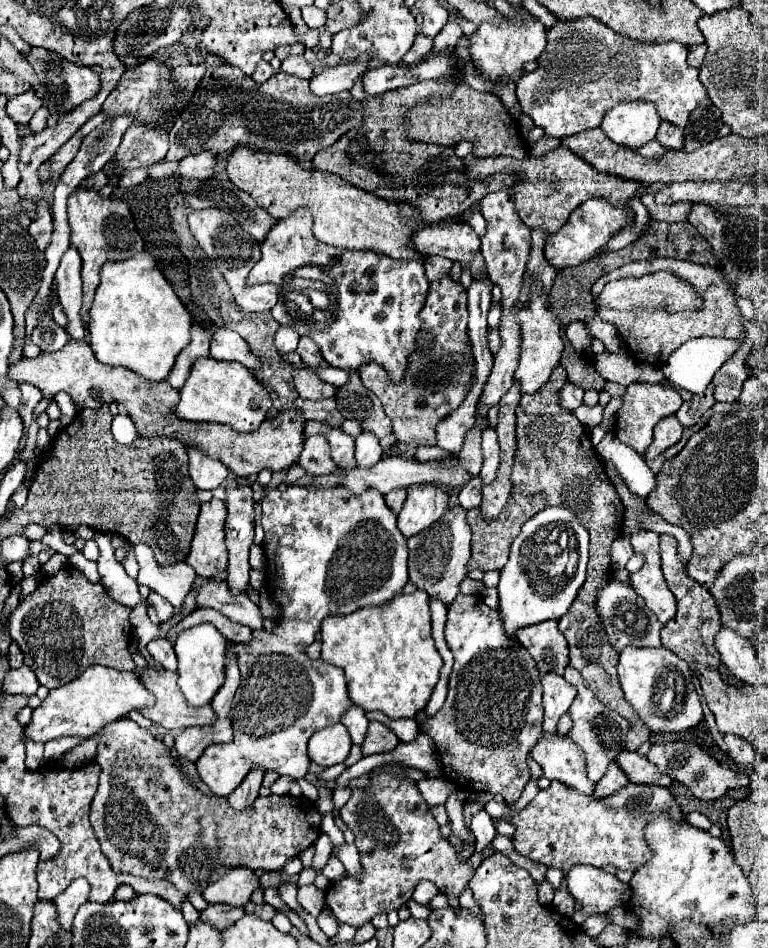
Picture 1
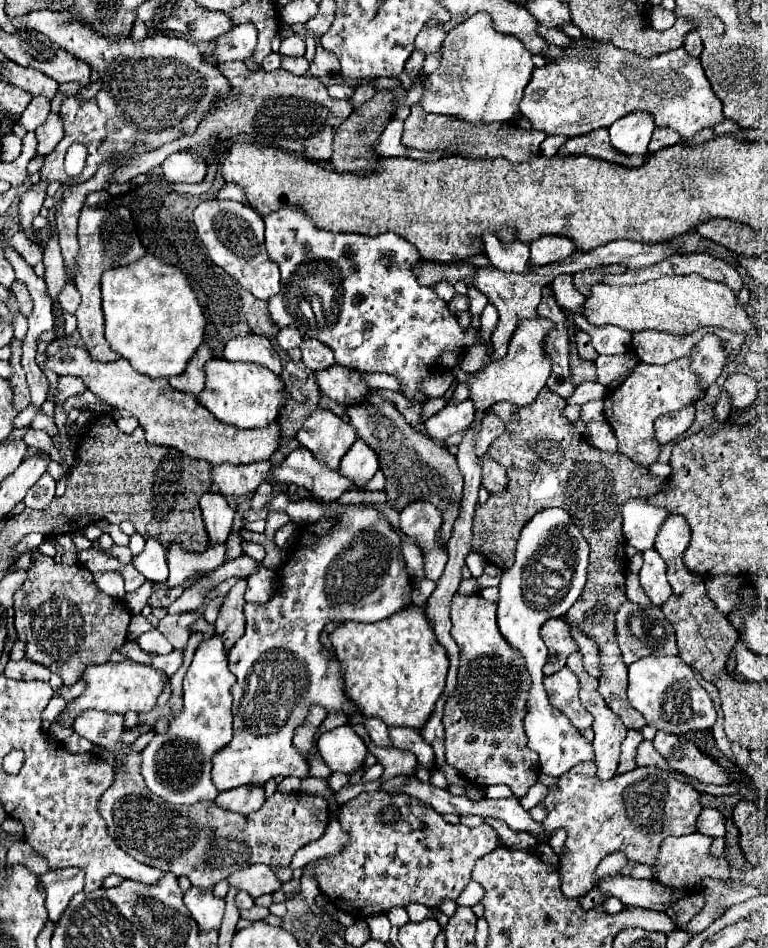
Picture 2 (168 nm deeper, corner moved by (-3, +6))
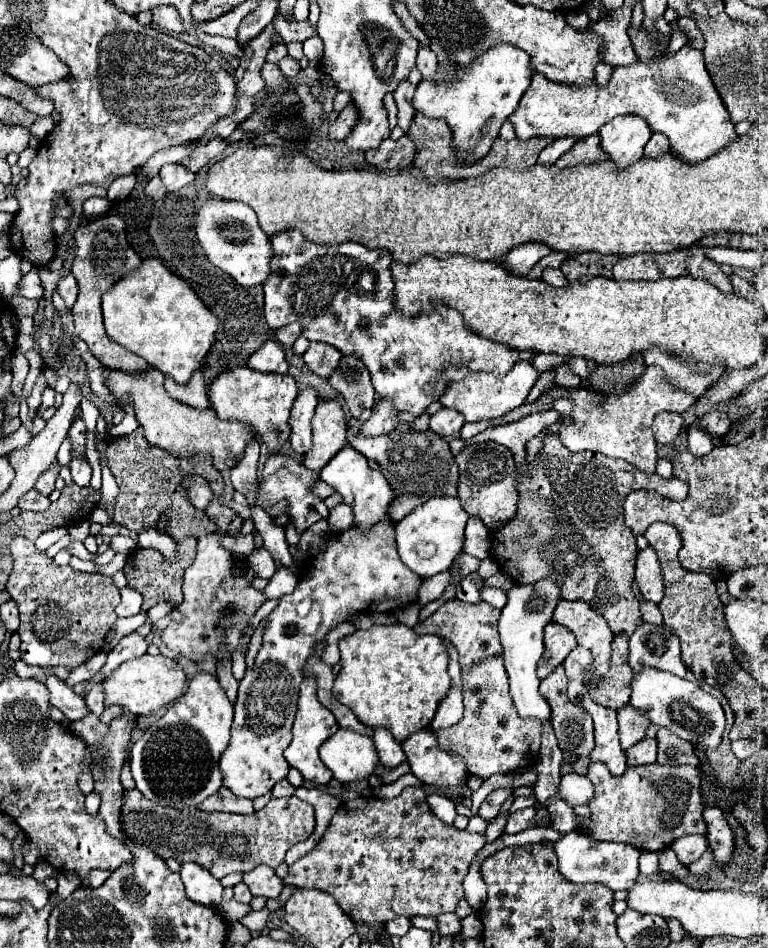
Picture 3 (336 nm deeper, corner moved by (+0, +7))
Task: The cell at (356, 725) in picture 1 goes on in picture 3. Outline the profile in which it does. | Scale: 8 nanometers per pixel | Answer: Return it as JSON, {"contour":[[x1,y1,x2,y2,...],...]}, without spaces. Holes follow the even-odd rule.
{"contour":[[374,729,372,741,376,745,378,757,384,763,384,767,396,767,402,761,406,761,406,755,400,743,396,743,396,739,392,737,392,733,388,733,388,729]]}

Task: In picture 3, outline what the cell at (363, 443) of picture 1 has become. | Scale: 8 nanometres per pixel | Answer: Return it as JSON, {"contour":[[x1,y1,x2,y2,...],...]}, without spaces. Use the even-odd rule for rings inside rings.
{"contour":[[352,447,340,449,340,453,336,453,336,457,322,469,320,479,326,481,328,485,332,485,344,497,344,503,354,509,354,525,358,529,364,529,364,533,374,523,388,521,386,509,388,509,390,501,394,499,394,491,388,485,386,477,380,473,380,469,376,465,370,465,368,459,362,453,358,453,356,449,352,449]]}

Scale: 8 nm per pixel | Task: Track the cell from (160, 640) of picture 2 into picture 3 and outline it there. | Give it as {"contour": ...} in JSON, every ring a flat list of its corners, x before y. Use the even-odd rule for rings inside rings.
{"contour":[[130,633,126,635,110,653,108,653,108,661,106,665,102,667,102,679,106,679,120,663,124,661,130,661,130,659,136,659,136,657,142,657,144,653,148,653,148,647,150,647,150,641,148,637,142,637,140,633]]}

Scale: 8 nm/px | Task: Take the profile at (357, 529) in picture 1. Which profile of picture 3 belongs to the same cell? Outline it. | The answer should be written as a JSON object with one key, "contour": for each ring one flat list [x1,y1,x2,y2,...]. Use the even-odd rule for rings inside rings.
{"contour":[[390,521,376,523,368,533,352,527,326,539,326,549,308,561,294,593,280,597,276,609,268,615,260,651,240,681,232,741,220,759,224,787,238,797,256,799,286,779,290,765,282,753,292,739,298,687,304,681,302,669,324,641,326,631,344,623,352,613,384,613,416,603,420,583,422,577,412,573,398,557,394,525],[292,625,296,633,288,633]]}

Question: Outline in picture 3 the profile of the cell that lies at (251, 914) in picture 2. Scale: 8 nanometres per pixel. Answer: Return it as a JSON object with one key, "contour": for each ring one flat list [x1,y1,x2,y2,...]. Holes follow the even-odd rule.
{"contour":[[230,899,230,901,222,901,218,905,218,911,222,913,222,917,226,921,240,921,242,917,246,917,252,911,252,907,244,905,244,903,238,903,236,899]]}

